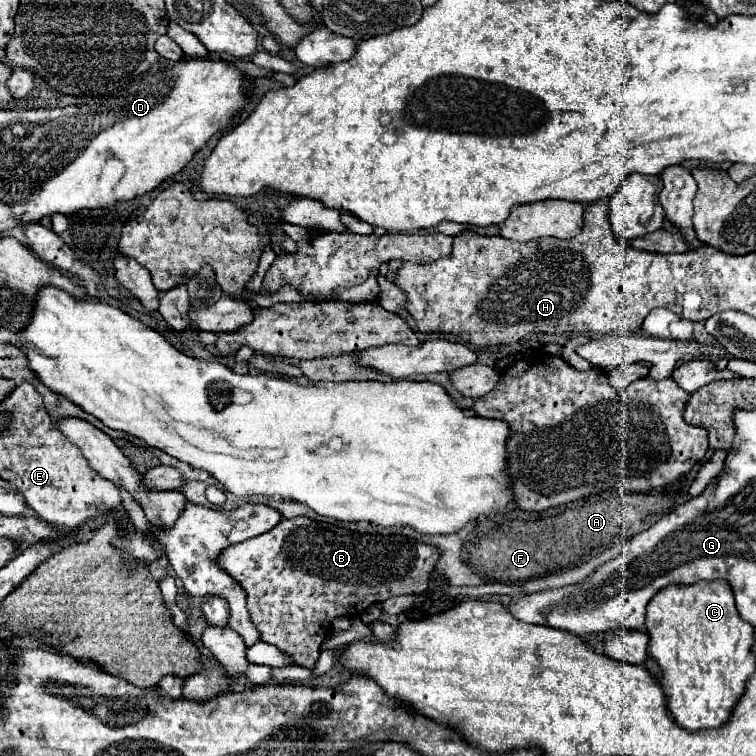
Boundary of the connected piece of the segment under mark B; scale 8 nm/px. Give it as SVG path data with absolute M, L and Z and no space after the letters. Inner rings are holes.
M310 518L282 520L270 532L258 538L232 544L216 556L216 564L230 574L248 596L248 610L252 622L260 630L264 642L278 646L294 658L294 664L314 668L320 656L320 646L332 630L332 620L340 616L360 616L368 606L396 596L416 596L426 592L430 574L438 562L440 552L434 546L412 542L404 536L358 534L342 526L314 522Z

